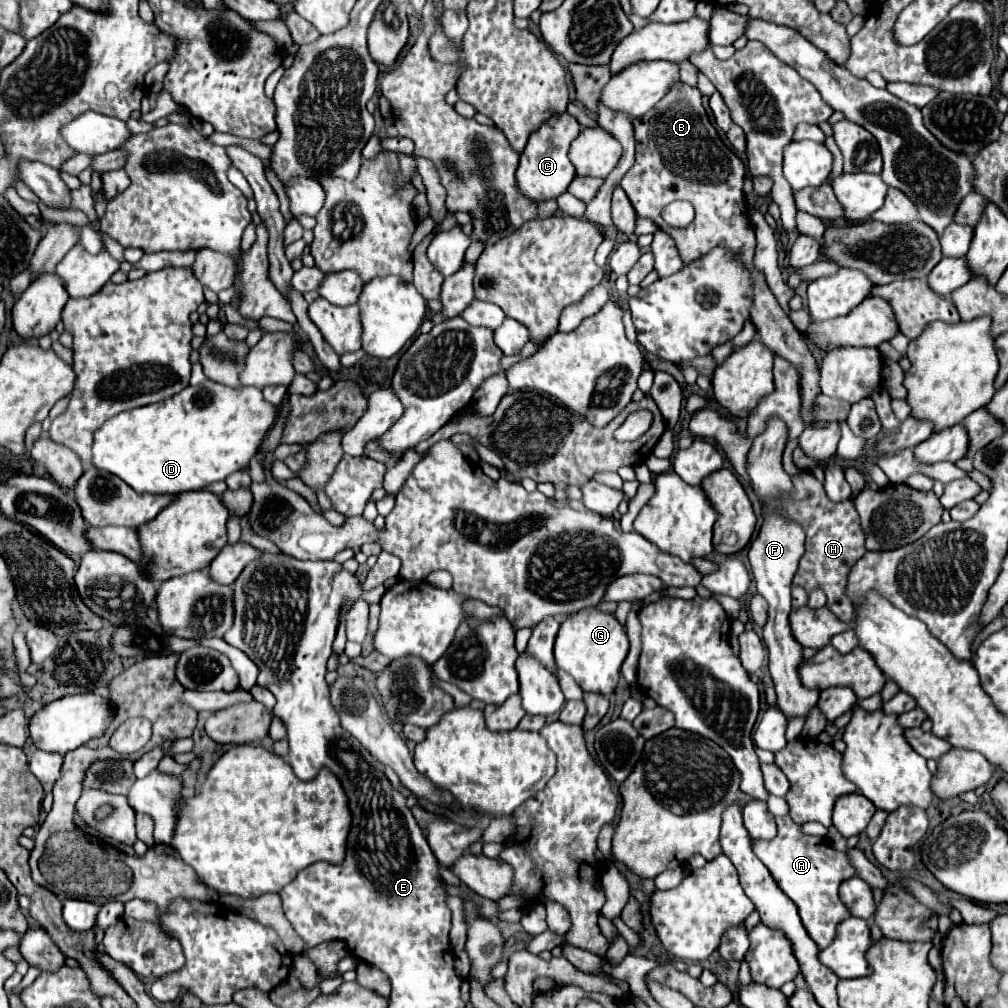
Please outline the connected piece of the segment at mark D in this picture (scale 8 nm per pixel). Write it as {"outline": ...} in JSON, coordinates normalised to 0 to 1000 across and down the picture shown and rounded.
{"outline":[[[204,376],[169,396],[129,406],[103,420],[93,430],[93,463],[109,467],[137,489],[196,487],[228,469],[242,465],[274,416],[274,404],[264,400],[260,386],[228,386]]]}

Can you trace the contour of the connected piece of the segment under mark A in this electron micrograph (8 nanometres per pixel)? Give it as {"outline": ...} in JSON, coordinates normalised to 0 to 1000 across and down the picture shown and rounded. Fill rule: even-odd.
{"outline":[[[782,809],[770,811],[770,818],[772,826],[768,832],[746,832],[748,846],[762,860],[772,880],[790,896],[806,934],[812,941],[819,941],[827,932],[829,918],[843,910],[843,904],[839,904],[839,898],[831,890],[831,880],[837,872],[847,870],[849,862],[845,860],[843,850],[837,844],[829,844],[819,830],[796,828],[794,820]]]}

